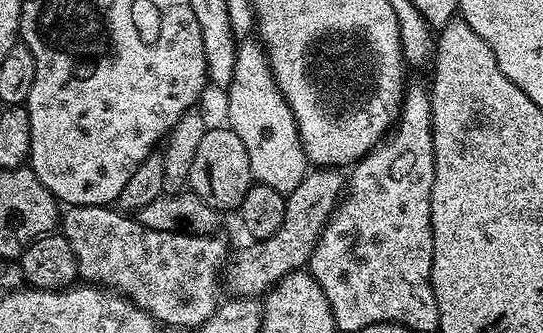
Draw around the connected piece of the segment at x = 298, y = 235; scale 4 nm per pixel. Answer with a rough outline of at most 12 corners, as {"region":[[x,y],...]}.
{"region":[[308,170],[273,237],[235,259],[235,291],[259,297],[311,262],[345,175]]}

